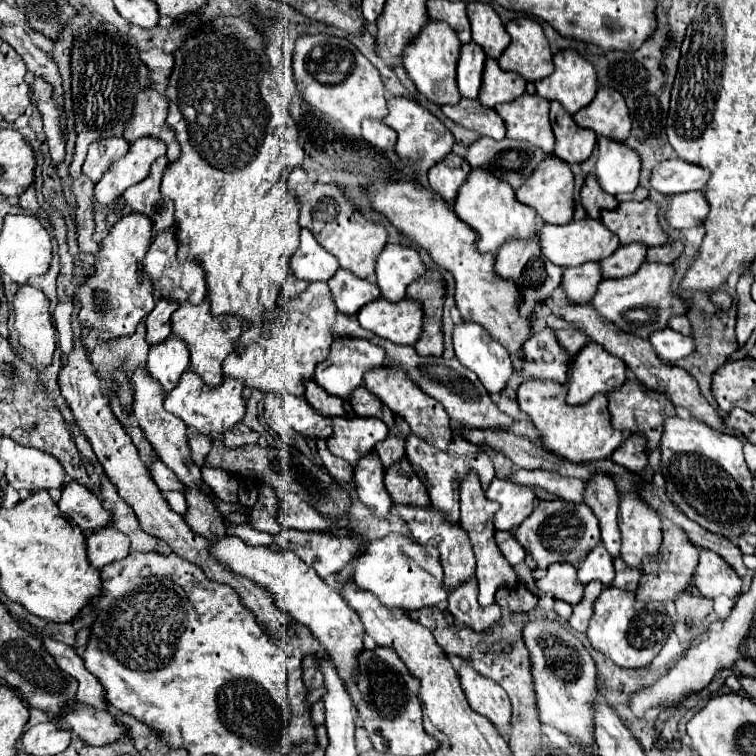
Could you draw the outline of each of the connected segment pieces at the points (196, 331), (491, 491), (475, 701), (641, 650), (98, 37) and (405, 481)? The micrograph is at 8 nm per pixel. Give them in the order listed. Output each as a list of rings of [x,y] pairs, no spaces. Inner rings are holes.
[[[205,299],[201,305],[181,305],[171,317],[171,329],[191,353],[191,371],[195,371],[209,387],[219,387],[223,383],[223,359],[235,351],[243,323],[239,323],[237,317],[211,317],[209,301]]]
[[[493,479],[485,491],[485,497],[501,505],[493,515],[493,525],[497,531],[513,531],[521,525],[531,515],[535,501],[531,487],[517,485],[509,479]]]
[[[467,663],[461,667],[461,687],[473,711],[487,717],[499,731],[511,731],[511,701],[503,687],[495,681],[481,677]]]
[[[599,581],[587,583],[583,599],[577,605],[573,605],[573,613],[567,623],[571,625],[571,629],[579,633],[587,631],[585,635],[591,647],[599,651],[601,655],[605,655],[607,659],[611,659],[615,665],[627,667],[627,669],[639,669],[639,667],[649,665],[651,659],[665,645],[665,635],[663,635],[665,605],[663,603],[641,603],[635,599],[635,593],[625,593],[615,587],[605,587],[603,593],[601,589],[603,585]],[[587,623],[589,623],[589,629],[587,629]]]
[[[85,25],[77,31],[71,47],[71,97],[75,113],[75,155],[69,165],[69,175],[73,179],[73,195],[77,199],[78,245],[85,253],[97,253],[99,243],[93,241],[94,225],[94,183],[82,172],[87,147],[99,137],[121,137],[127,121],[131,119],[131,105],[135,105],[135,93],[151,85],[149,69],[139,57],[139,49],[133,47],[119,31],[111,27],[91,27]]]
[[[401,459],[397,465],[385,471],[385,487],[393,499],[393,505],[429,507],[427,491],[419,477],[415,477],[415,471],[407,459]]]

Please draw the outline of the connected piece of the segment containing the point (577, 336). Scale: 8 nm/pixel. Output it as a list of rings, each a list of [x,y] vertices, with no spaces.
[[[561,329],[561,331],[555,331],[555,337],[557,337],[559,345],[567,351],[567,355],[577,355],[579,349],[587,343],[587,337],[581,335],[577,329]]]

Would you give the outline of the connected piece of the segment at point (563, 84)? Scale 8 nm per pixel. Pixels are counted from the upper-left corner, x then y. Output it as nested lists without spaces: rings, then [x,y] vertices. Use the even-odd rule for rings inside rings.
[[[571,49],[559,51],[555,55],[553,63],[555,63],[555,71],[547,79],[537,81],[537,93],[539,93],[539,97],[543,97],[547,101],[559,101],[569,115],[575,115],[579,109],[587,107],[597,93],[595,69],[591,67],[589,61],[585,61],[579,53],[575,53]]]

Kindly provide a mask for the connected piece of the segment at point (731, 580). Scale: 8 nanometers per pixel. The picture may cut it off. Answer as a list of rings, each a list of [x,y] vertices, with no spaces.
[[[703,549],[699,553],[699,567],[695,571],[695,585],[701,591],[701,595],[707,599],[715,599],[721,595],[733,599],[741,593],[743,579],[717,553]]]

